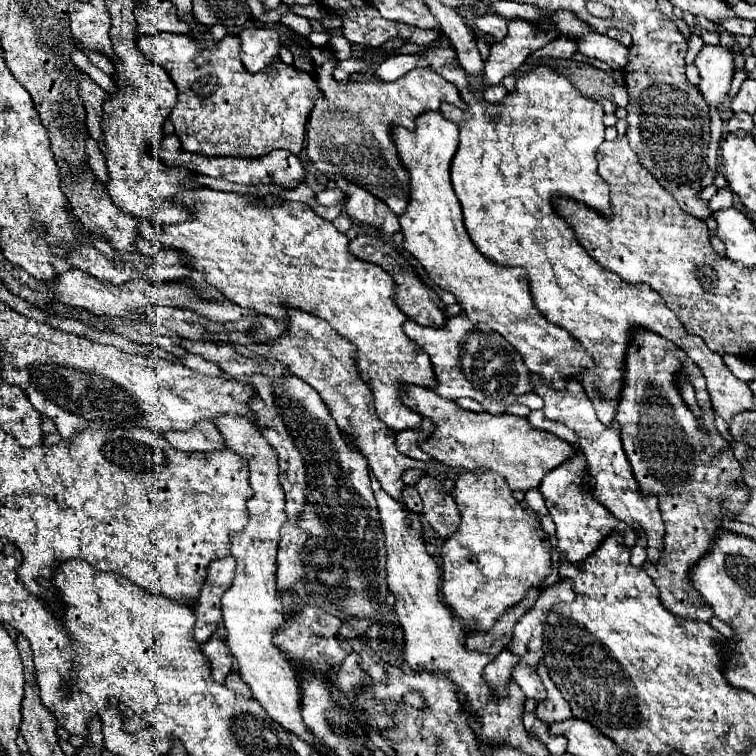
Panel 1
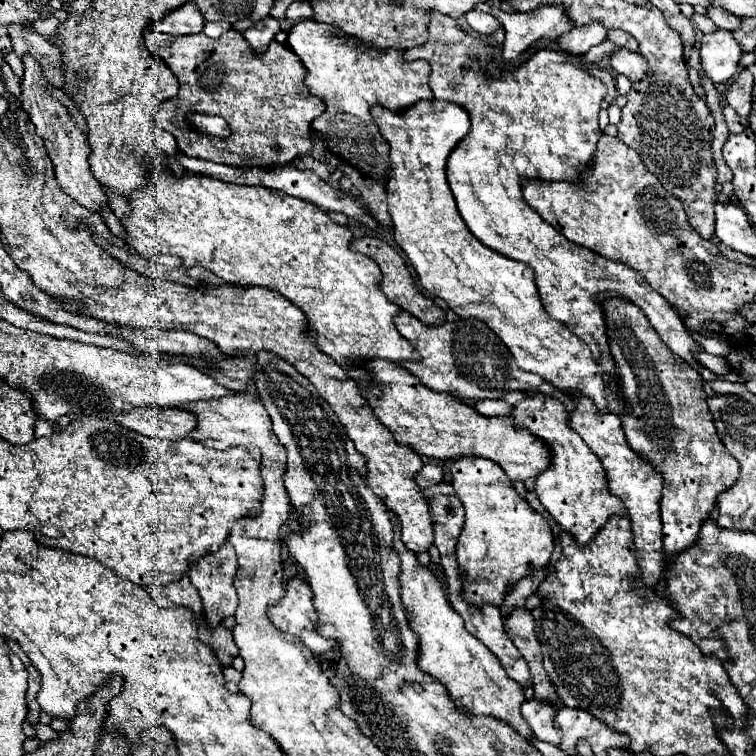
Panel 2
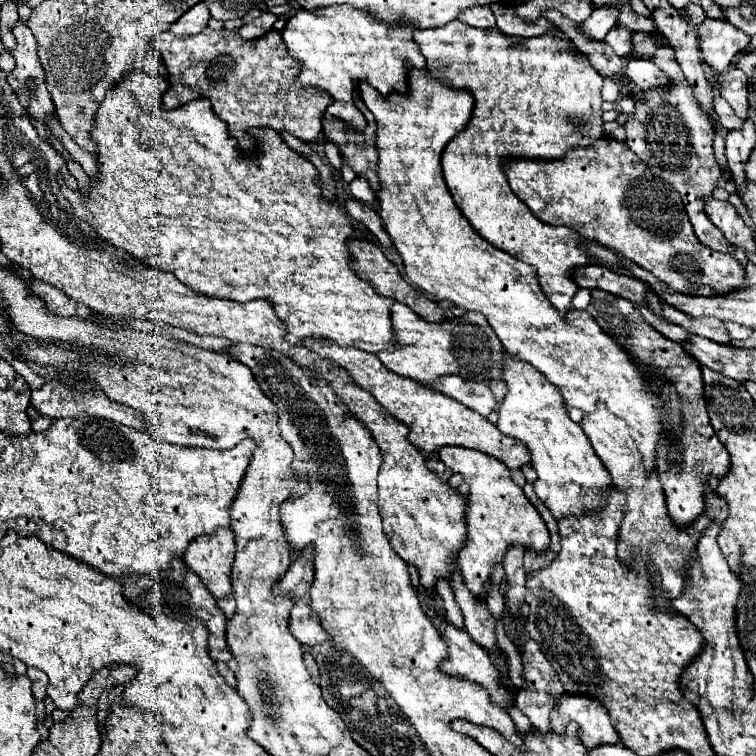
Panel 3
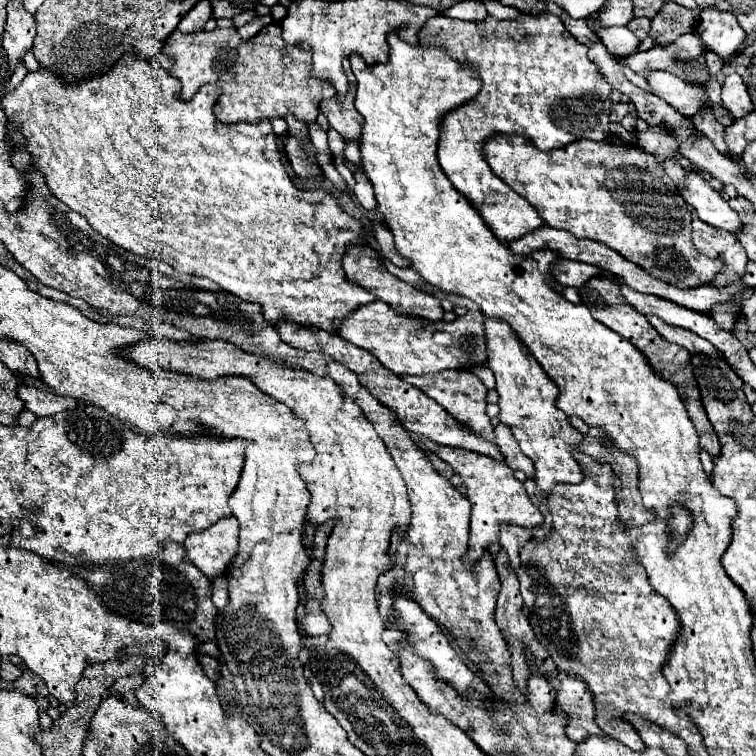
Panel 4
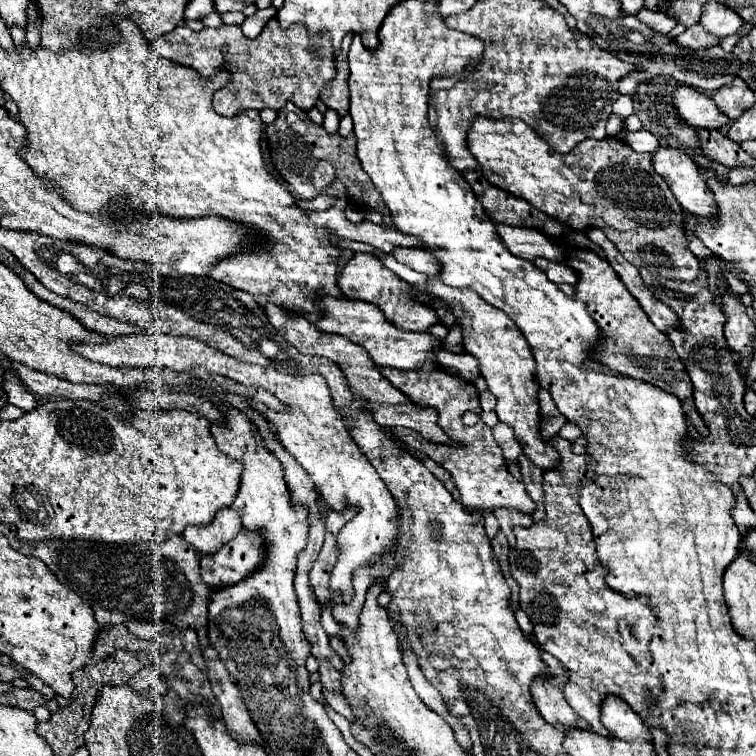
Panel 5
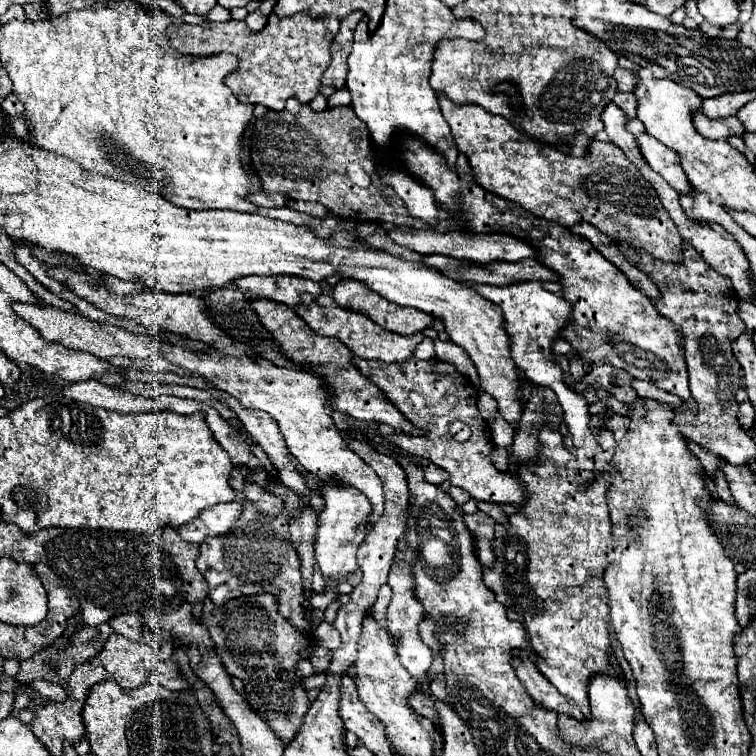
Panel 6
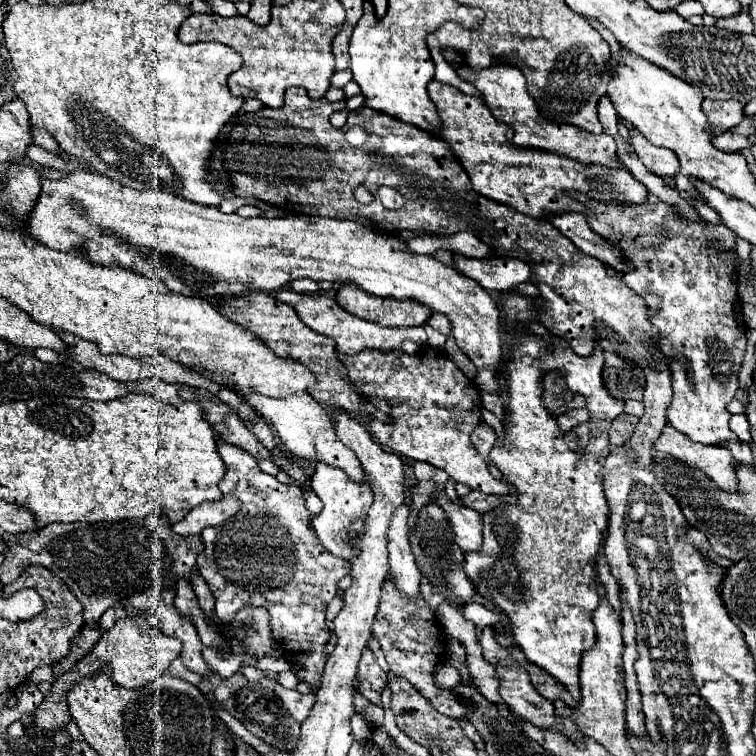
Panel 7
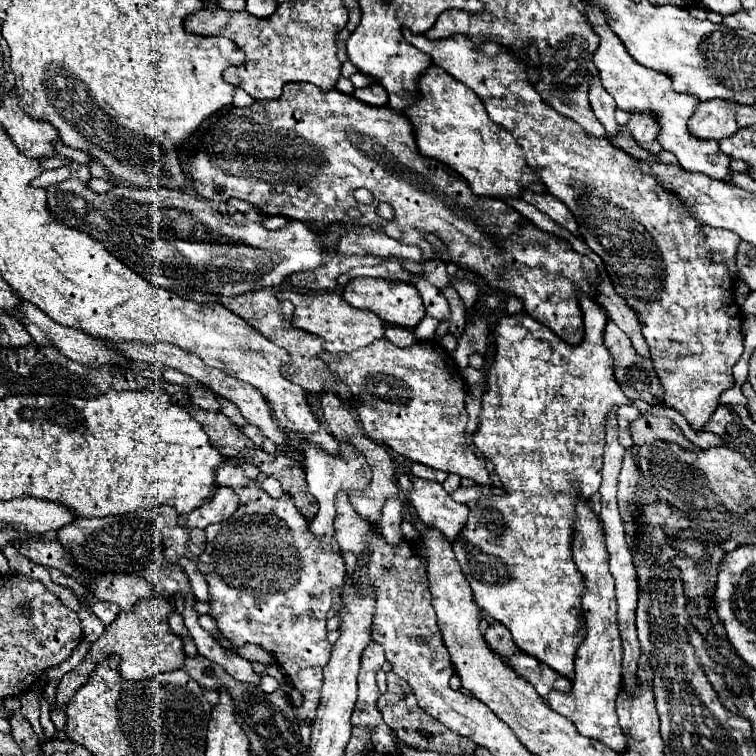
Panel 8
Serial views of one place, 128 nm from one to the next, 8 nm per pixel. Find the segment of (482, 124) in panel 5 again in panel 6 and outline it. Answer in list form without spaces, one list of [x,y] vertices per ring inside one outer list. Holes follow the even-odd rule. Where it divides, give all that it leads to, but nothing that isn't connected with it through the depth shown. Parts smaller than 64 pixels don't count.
[[[436,94],[436,96],[438,96],[442,116],[446,118],[446,122],[452,128],[452,136],[454,136],[458,150],[462,154],[466,154],[466,158],[472,166],[474,180],[484,190],[520,204],[524,210],[528,210],[536,218],[552,220],[562,226],[568,226],[568,228],[574,226],[576,222],[584,220],[584,222],[594,224],[600,232],[608,234],[614,240],[624,240],[624,242],[630,240],[636,250],[652,254],[654,258],[658,258],[662,262],[680,262],[682,238],[680,238],[674,222],[670,220],[664,206],[660,206],[660,200],[656,198],[656,192],[652,190],[652,186],[648,186],[648,182],[644,182],[644,178],[640,176],[636,166],[632,166],[632,162],[628,162],[628,158],[624,158],[624,154],[620,154],[620,148],[616,144],[596,140],[596,142],[592,142],[590,152],[584,158],[576,158],[576,156],[564,154],[558,148],[552,148],[548,144],[540,144],[532,138],[526,138],[506,118],[488,114],[484,108],[480,108],[476,104],[458,106],[458,104],[450,102],[444,94]]]

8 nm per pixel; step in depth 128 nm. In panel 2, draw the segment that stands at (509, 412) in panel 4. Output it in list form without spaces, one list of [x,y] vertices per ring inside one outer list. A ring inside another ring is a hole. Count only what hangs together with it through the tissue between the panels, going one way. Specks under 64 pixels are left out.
[[[526,390],[526,394],[528,398],[514,404],[510,412],[510,416],[514,418],[514,426],[520,430],[528,430],[536,438],[540,438],[548,446],[552,456],[550,466],[536,476],[534,492],[562,530],[570,532],[582,544],[588,544],[612,514],[626,514],[622,502],[610,492],[602,462],[570,428],[570,418],[562,402],[536,390]]]

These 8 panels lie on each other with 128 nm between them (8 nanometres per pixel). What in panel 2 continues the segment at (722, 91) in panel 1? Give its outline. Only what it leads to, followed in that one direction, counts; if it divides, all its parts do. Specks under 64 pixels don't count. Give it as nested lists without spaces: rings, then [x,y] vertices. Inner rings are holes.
[[[718,28],[712,34],[704,34],[700,40],[702,68],[712,82],[726,82],[728,78],[732,78],[738,70],[742,52],[742,46],[728,30]]]

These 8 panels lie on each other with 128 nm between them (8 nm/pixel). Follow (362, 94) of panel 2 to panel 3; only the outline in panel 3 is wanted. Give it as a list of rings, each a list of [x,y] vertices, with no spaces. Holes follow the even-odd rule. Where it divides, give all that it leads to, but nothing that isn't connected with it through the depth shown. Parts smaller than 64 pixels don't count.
[[[342,4],[342,6],[324,6],[324,8],[318,8],[318,10],[312,10],[312,12],[310,10],[304,10],[304,8],[298,10],[288,20],[288,24],[284,26],[282,38],[284,38],[284,44],[286,44],[288,52],[292,54],[292,58],[302,60],[300,82],[302,84],[312,84],[316,88],[326,90],[334,98],[332,106],[328,108],[328,114],[332,114],[336,118],[342,118],[350,126],[356,126],[358,130],[362,130],[366,126],[366,122],[364,122],[364,116],[360,116],[358,108],[354,106],[354,100],[352,100],[352,84],[358,82],[358,80],[366,80],[368,84],[372,84],[374,88],[378,88],[380,94],[384,94],[384,96],[388,92],[392,92],[392,90],[404,92],[408,88],[404,62],[410,62],[416,68],[424,68],[426,66],[426,58],[420,54],[414,38],[400,36],[402,32],[412,32],[412,26],[408,26],[408,30],[406,28],[392,30],[384,22],[376,20],[368,10],[360,10],[360,8],[352,8],[348,4]]]

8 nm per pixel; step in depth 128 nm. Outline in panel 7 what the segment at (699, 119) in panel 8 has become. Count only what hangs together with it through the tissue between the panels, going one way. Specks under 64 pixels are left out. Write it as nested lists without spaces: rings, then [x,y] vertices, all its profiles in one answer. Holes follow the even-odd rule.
[[[706,100],[704,112],[714,134],[722,134],[738,126],[744,118],[744,102],[740,100]]]

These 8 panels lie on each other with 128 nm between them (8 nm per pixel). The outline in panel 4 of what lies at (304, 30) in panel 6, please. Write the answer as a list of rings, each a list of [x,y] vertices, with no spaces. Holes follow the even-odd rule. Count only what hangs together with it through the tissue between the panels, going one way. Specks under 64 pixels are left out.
[[[272,22],[266,26],[256,38],[242,40],[236,28],[216,28],[212,32],[192,32],[184,34],[180,30],[174,30],[164,48],[156,54],[158,62],[182,82],[182,98],[190,100],[196,90],[202,84],[216,84],[222,88],[222,96],[218,98],[218,114],[216,118],[224,124],[234,122],[256,122],[256,120],[270,120],[270,118],[284,118],[288,112],[292,112],[298,120],[304,120],[306,124],[314,122],[318,116],[318,104],[320,104],[320,88],[322,88],[322,100],[332,98],[336,94],[334,86],[330,82],[322,82],[312,76],[312,50],[306,42],[296,44],[288,50],[286,42],[282,40],[280,24]]]

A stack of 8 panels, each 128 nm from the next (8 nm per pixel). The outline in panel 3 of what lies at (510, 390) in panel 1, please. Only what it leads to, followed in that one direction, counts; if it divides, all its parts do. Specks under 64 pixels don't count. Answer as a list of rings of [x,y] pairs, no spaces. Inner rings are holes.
[[[394,302],[390,308],[390,320],[396,334],[398,348],[392,354],[378,354],[382,364],[398,376],[412,378],[420,384],[434,382],[442,374],[458,372],[474,382],[490,382],[500,378],[502,368],[502,342],[486,322],[482,314],[466,312],[456,320],[440,324],[428,324],[414,310],[402,302]]]

